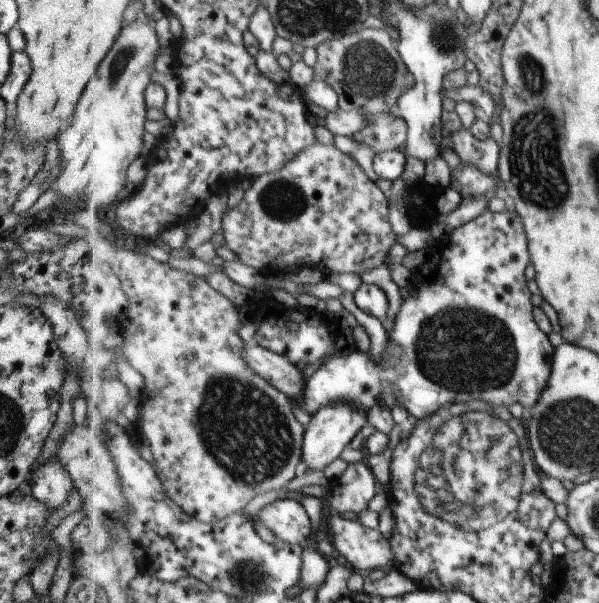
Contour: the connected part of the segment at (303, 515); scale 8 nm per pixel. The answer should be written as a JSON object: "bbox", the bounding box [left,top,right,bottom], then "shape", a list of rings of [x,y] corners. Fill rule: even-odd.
{"bbox":[258,499,312,544],"shape":[[[298,499],[276,500],[258,512],[258,520],[276,538],[290,544],[304,544],[312,536],[312,520]]]}

